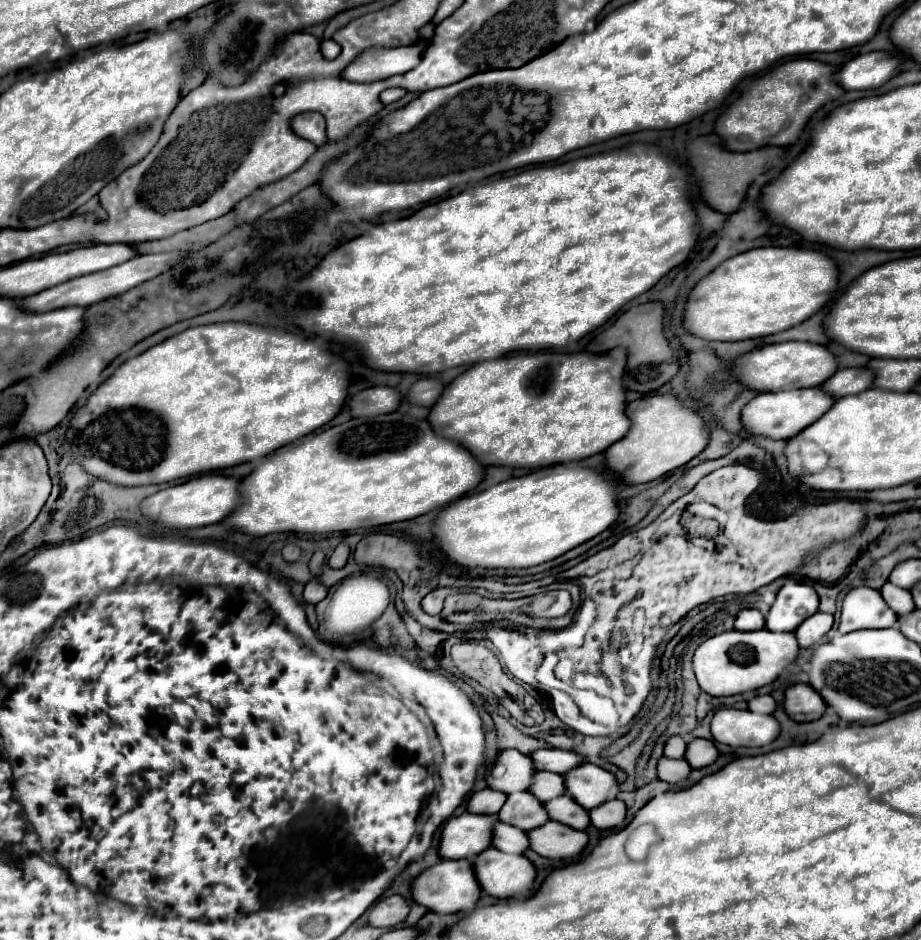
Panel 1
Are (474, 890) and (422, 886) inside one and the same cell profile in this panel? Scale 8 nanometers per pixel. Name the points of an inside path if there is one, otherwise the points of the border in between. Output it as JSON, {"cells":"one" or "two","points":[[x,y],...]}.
{"cells":"one","points":[[448,882]]}

